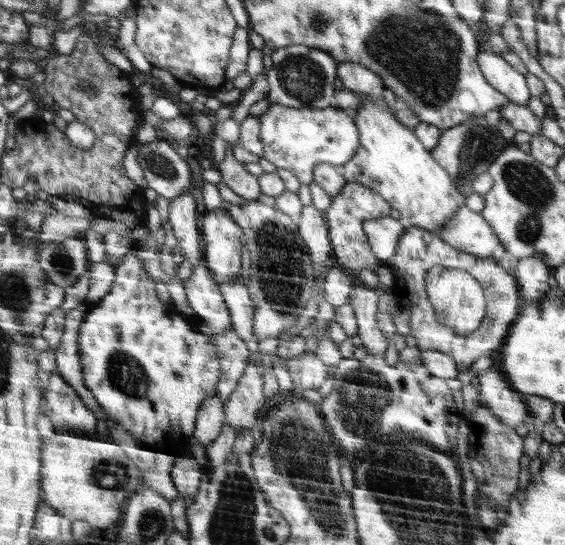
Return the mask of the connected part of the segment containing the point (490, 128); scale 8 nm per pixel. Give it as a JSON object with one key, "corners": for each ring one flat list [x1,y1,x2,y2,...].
{"corners":[[474,116,455,128,444,130,438,145,431,150,431,154,447,170,456,183,456,187,466,197,466,195,472,193,471,181,477,175,486,172,496,156,510,144,511,142,502,137,496,125,490,125,484,116]]}

